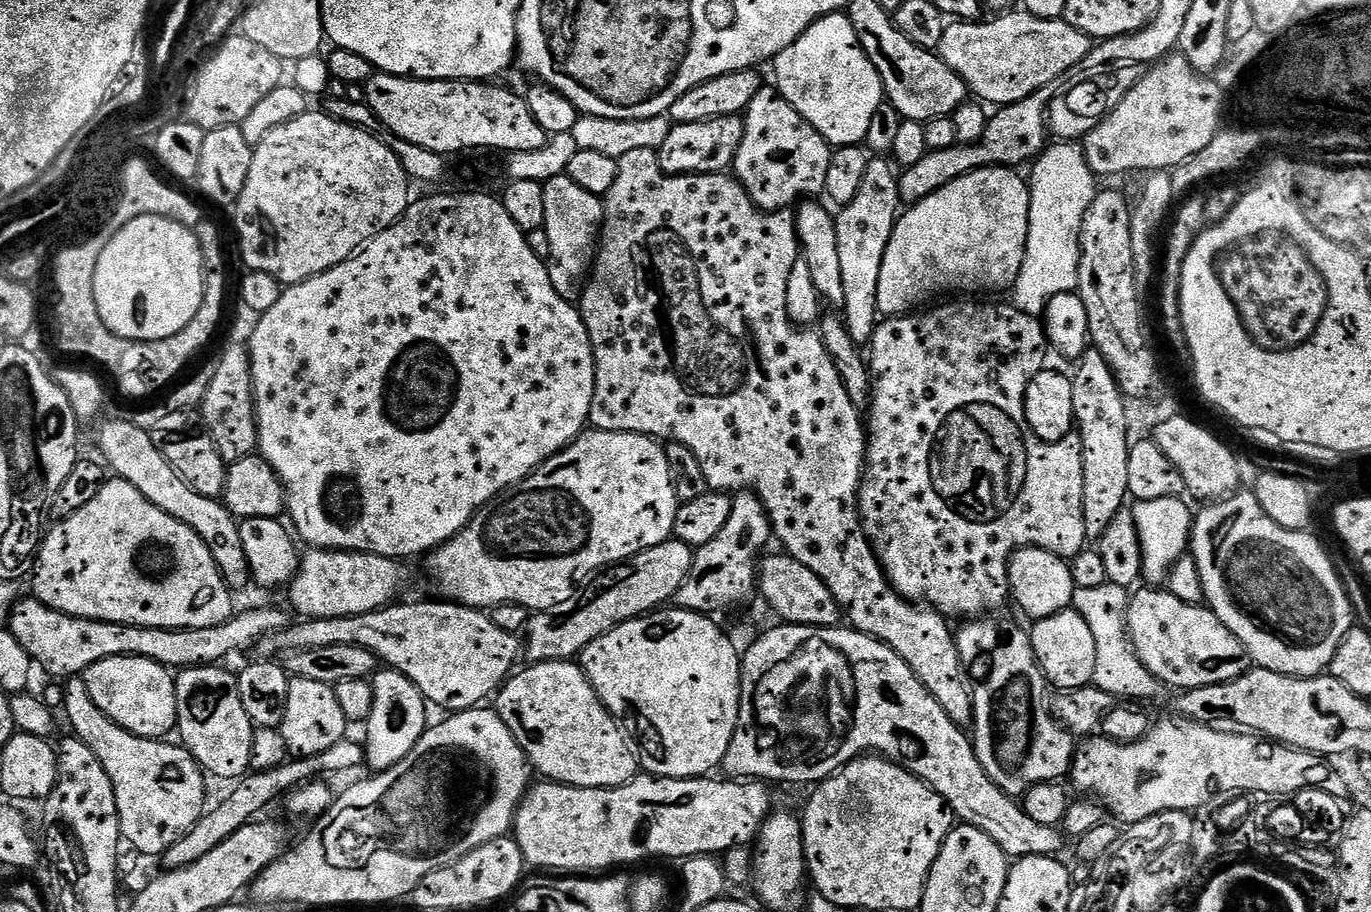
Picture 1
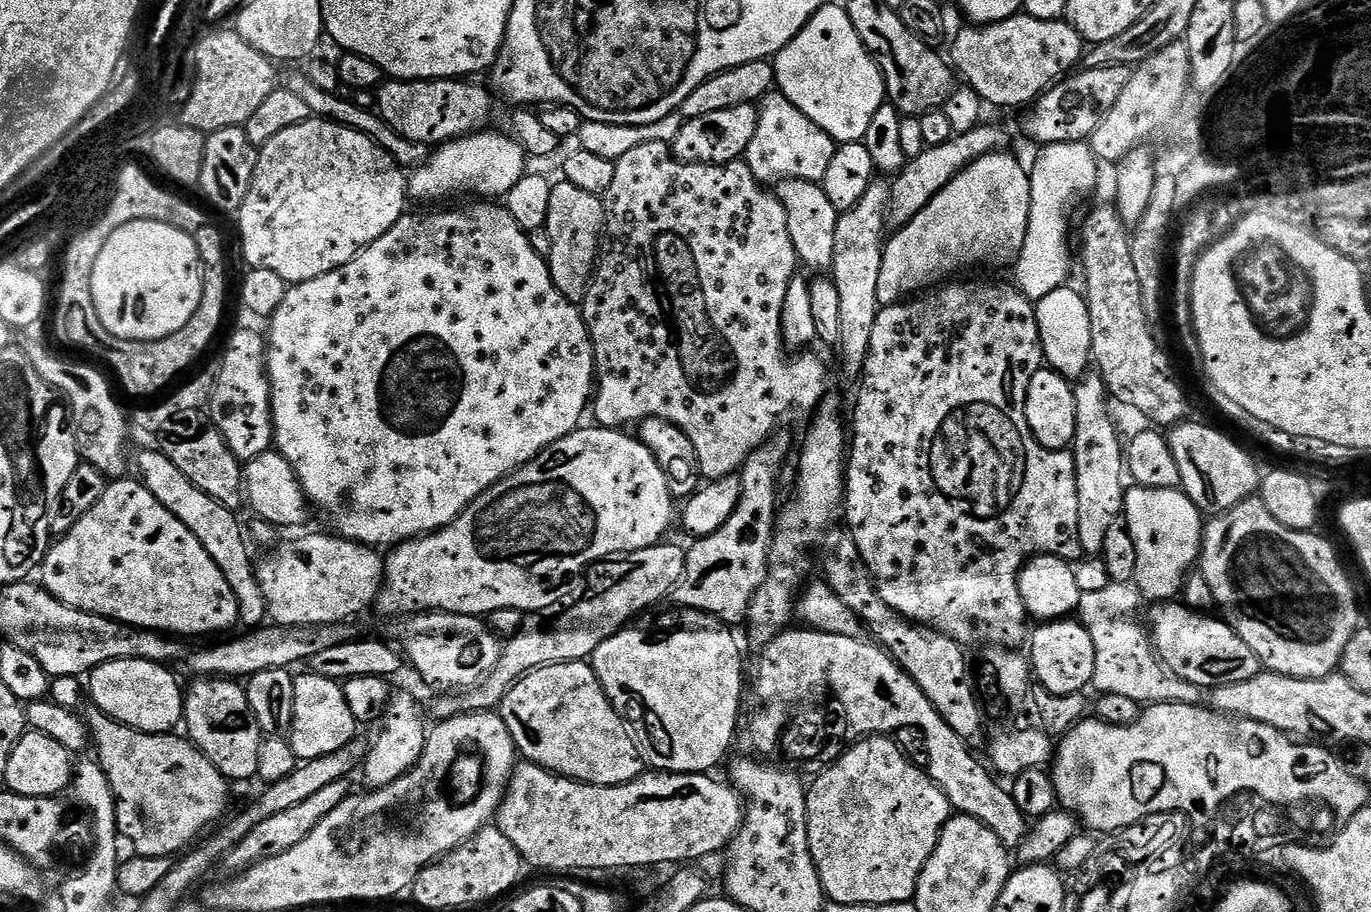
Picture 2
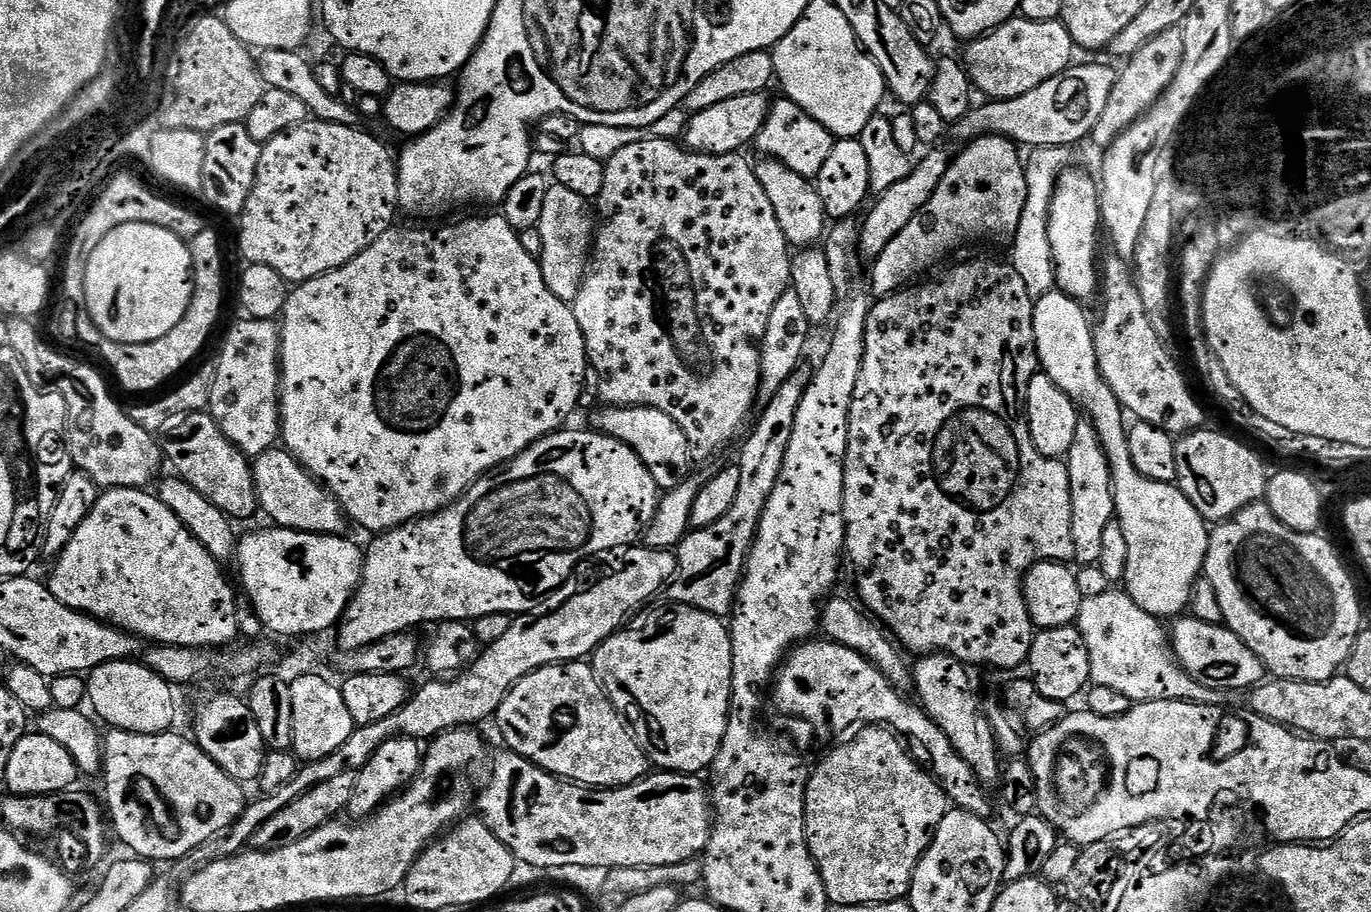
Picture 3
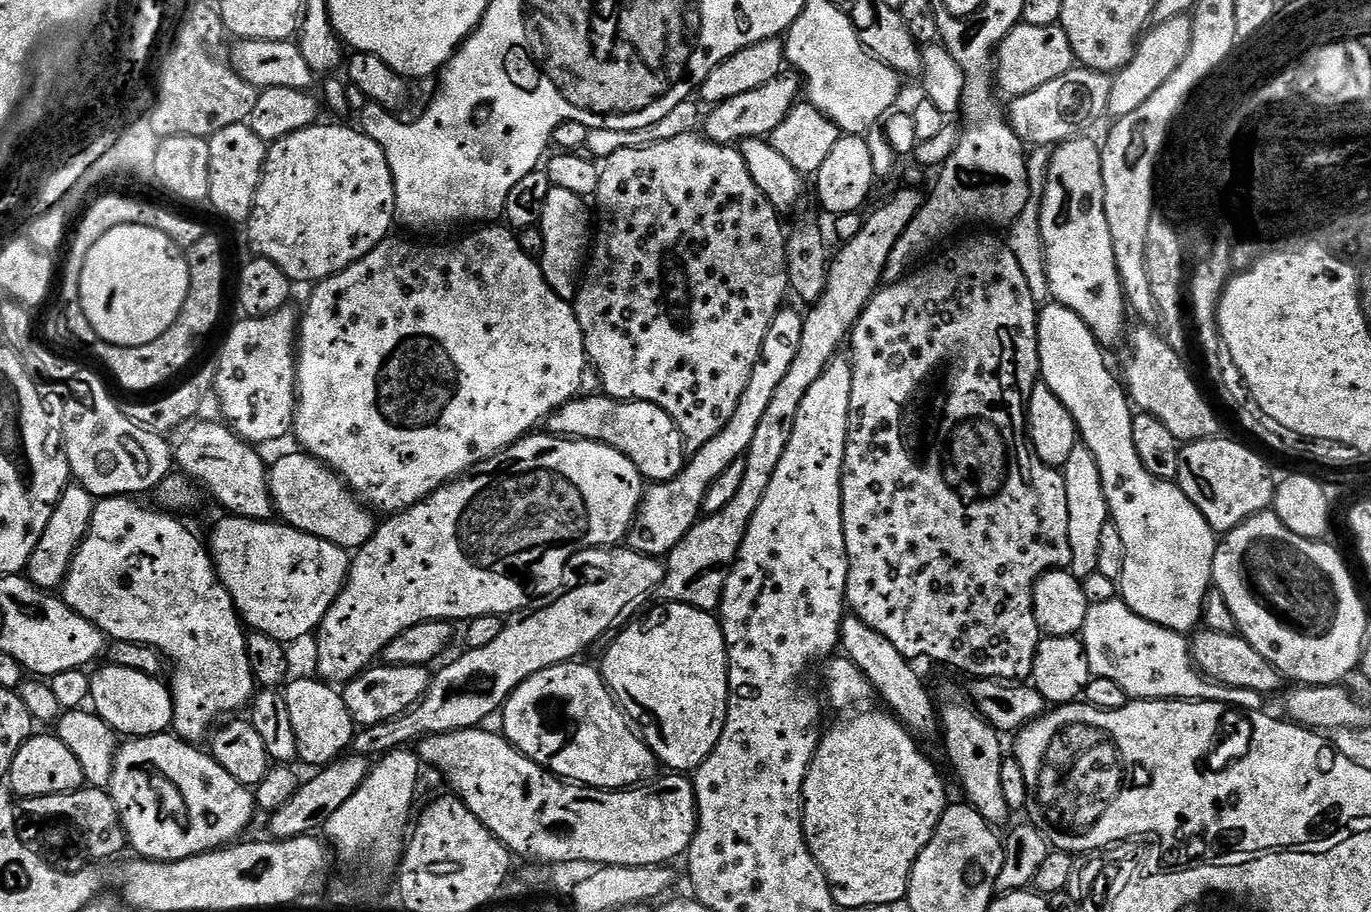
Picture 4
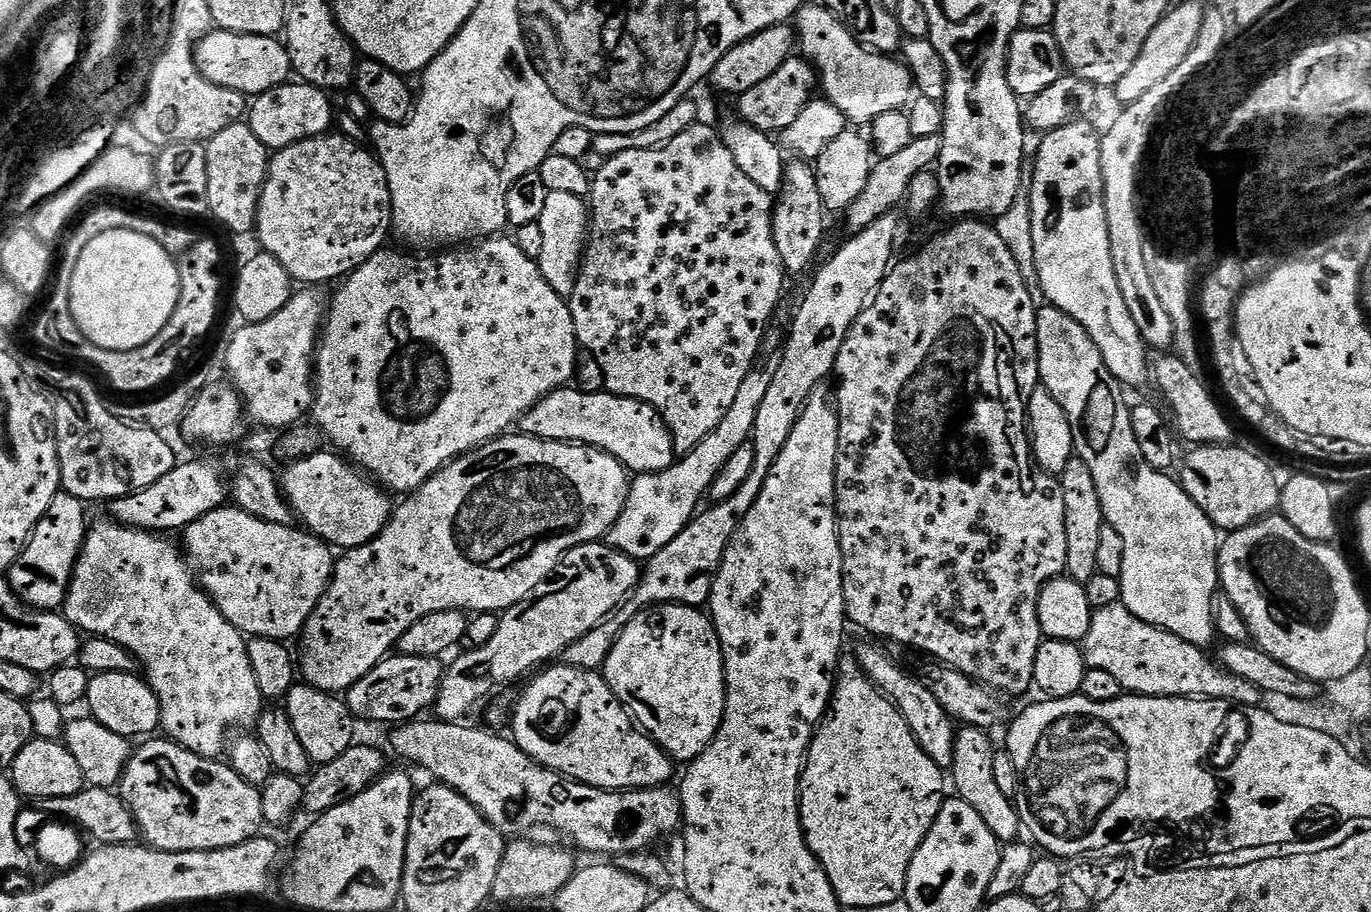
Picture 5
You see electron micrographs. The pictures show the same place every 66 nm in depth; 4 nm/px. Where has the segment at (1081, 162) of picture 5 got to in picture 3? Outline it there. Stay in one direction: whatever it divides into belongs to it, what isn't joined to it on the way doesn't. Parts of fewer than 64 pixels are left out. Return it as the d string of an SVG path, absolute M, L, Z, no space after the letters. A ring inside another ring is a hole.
M1069 166L1064 169L1064 173L1058 178L1056 189L1054 190L1054 198L1052 199L1052 206L1050 208L1050 222L1048 223L1048 233L1050 234L1050 246L1052 247L1052 257L1054 258L1054 266L1056 267L1056 282L1059 291L1066 296L1073 296L1074 299L1081 302L1088 302L1092 295L1097 295L1098 289L1102 284L1102 272L1098 267L1098 260L1096 264L1096 251L1100 248L1100 232L1102 236L1102 221L1100 218L1100 188L1098 187L1098 180L1091 176L1088 172L1083 172L1077 166Z

